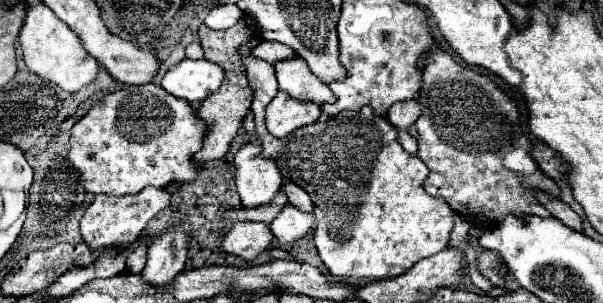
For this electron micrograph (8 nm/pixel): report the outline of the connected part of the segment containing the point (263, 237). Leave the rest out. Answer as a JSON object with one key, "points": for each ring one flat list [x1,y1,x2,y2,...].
{"points":[[236,222,224,236,222,250,244,260,254,260,272,242,272,230,262,222]]}

